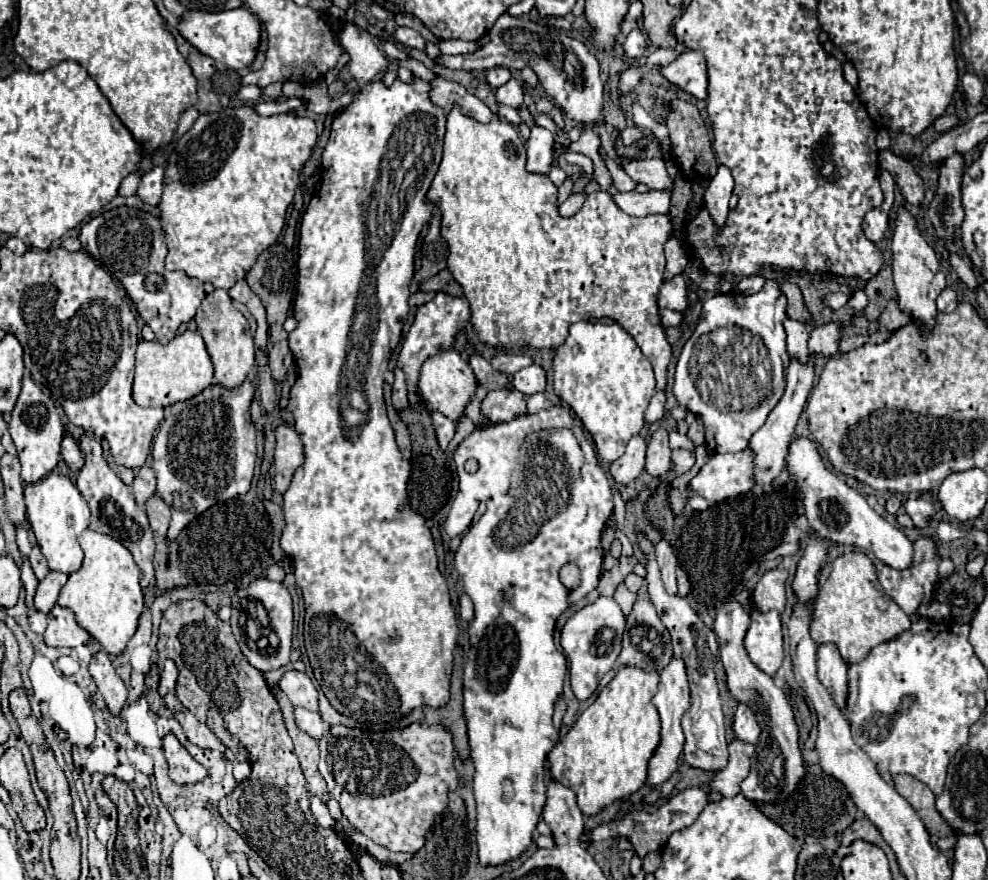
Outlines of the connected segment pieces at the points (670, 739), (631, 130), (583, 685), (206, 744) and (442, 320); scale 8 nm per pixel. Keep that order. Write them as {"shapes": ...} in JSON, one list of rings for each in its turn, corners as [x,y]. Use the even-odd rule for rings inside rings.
{"shapes":[[[[673,656],[671,662],[661,670],[661,680],[659,680],[659,690],[653,696],[653,706],[659,710],[661,716],[661,744],[655,750],[653,758],[649,760],[649,784],[663,784],[669,780],[669,776],[677,770],[677,762],[681,756],[681,746],[685,742],[683,730],[681,730],[681,718],[685,710],[689,708],[689,684],[687,684],[687,674],[685,674],[685,664],[681,658]]],[[[627,126],[623,132],[620,132],[620,137],[623,138],[623,144],[629,146],[629,144],[633,144],[635,140],[641,140],[643,134],[641,134],[641,130],[635,128],[635,126]]],[[[599,596],[593,604],[587,604],[577,614],[573,614],[561,630],[561,646],[569,660],[571,688],[579,700],[587,700],[599,680],[615,666],[621,652],[621,634],[625,628],[625,616],[613,598]]],[[[169,692],[165,696],[165,704],[167,708],[173,712],[173,716],[179,720],[185,736],[189,738],[189,742],[201,746],[201,748],[209,748],[209,750],[215,750],[215,752],[225,752],[227,748],[223,746],[223,742],[215,736],[215,732],[207,726],[207,724],[201,724],[179,700],[173,692]]],[[[437,294],[431,302],[419,306],[419,310],[415,314],[415,322],[413,322],[409,334],[405,336],[399,358],[397,358],[397,366],[405,372],[409,388],[415,388],[419,368],[425,362],[425,358],[433,356],[435,352],[453,348],[455,334],[457,334],[457,330],[465,328],[467,320],[469,320],[469,304],[467,304],[465,298],[453,298],[453,296],[447,296],[447,294]]]]}

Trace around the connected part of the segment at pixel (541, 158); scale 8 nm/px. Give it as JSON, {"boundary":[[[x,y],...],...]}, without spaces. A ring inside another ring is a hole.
{"boundary":[[[531,128],[527,142],[527,172],[549,174],[553,168],[553,134],[545,128]]]}

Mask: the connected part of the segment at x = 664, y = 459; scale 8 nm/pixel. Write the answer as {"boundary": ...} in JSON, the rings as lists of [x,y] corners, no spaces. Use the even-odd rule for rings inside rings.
{"boundary":[[[657,430],[649,438],[649,448],[647,448],[647,462],[645,462],[645,472],[653,478],[661,478],[671,470],[671,448],[667,442],[667,432]]]}

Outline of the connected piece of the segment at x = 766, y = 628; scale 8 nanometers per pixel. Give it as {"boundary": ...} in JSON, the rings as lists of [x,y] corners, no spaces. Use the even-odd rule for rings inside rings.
{"boundary":[[[751,608],[751,626],[745,636],[745,648],[751,662],[769,676],[775,676],[783,662],[783,630],[777,610],[767,614]]]}

